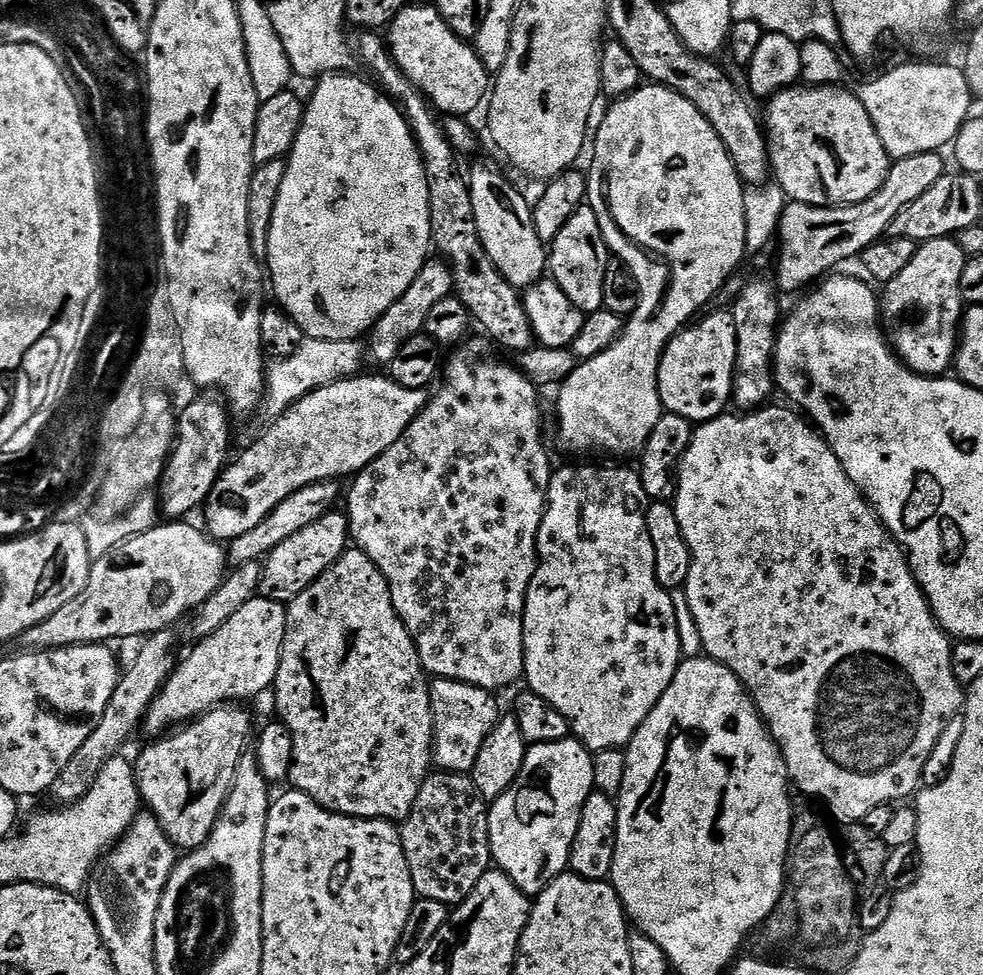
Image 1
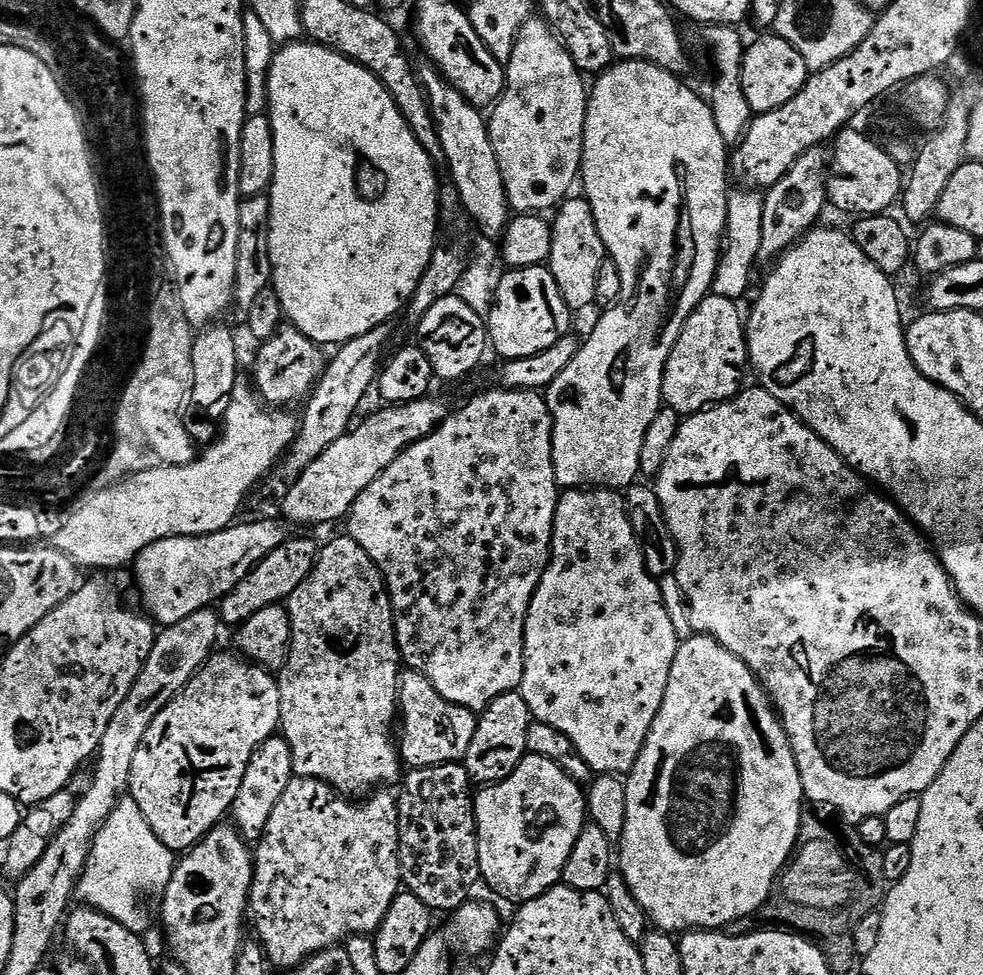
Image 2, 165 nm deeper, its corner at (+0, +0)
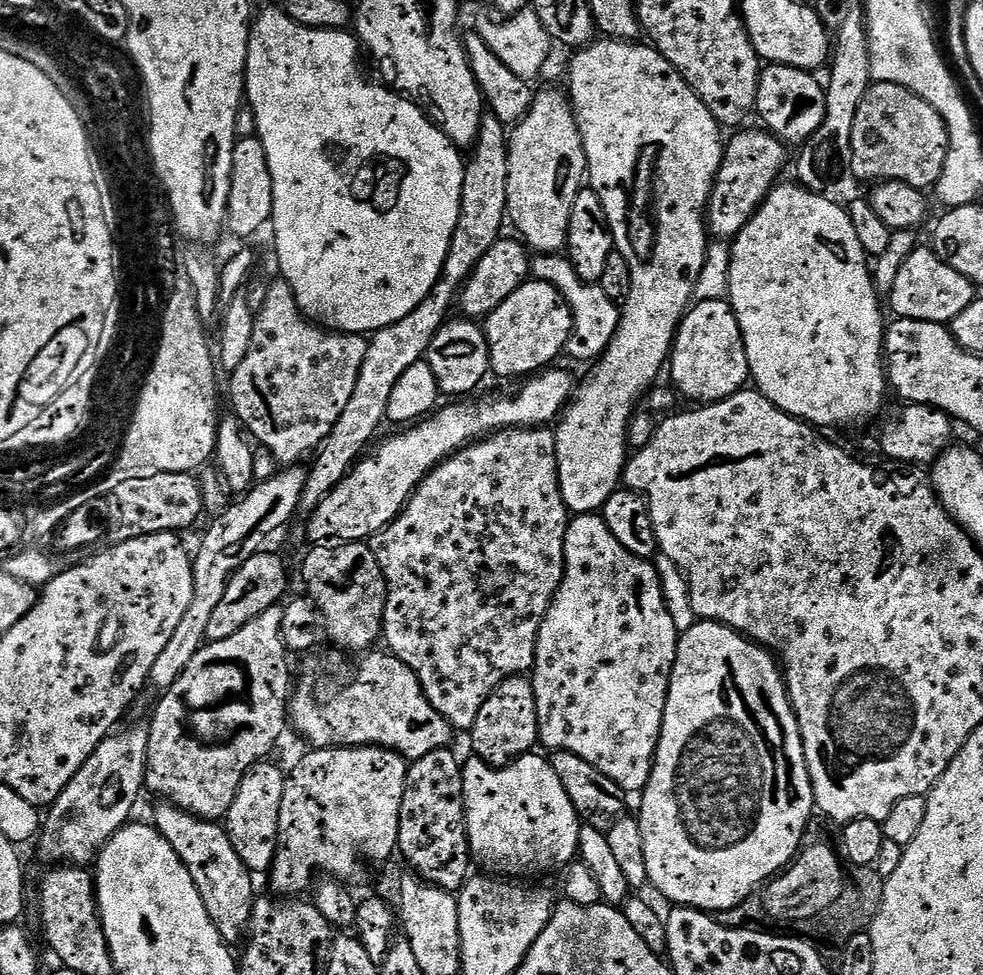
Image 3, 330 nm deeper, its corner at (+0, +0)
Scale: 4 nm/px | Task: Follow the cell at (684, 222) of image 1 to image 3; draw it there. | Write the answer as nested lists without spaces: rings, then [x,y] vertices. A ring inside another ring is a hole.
[[[607,38],[597,39],[588,45],[587,48],[581,48],[575,53],[572,65],[568,68],[568,88],[570,93],[570,103],[572,112],[576,116],[576,125],[580,131],[580,137],[584,143],[584,157],[588,163],[586,169],[587,183],[602,198],[602,210],[606,210],[608,219],[608,228],[612,232],[612,243],[615,251],[630,262],[630,298],[619,309],[620,321],[617,324],[617,332],[614,334],[609,345],[606,346],[604,353],[600,355],[599,360],[591,365],[592,373],[584,381],[575,385],[572,399],[564,408],[558,417],[558,423],[555,425],[556,433],[556,461],[558,462],[558,482],[562,490],[564,505],[568,507],[569,513],[572,514],[596,514],[604,507],[604,503],[621,487],[624,479],[624,465],[630,459],[630,449],[628,447],[628,423],[632,421],[636,403],[645,399],[646,393],[657,383],[660,371],[665,371],[672,355],[672,344],[676,341],[676,331],[680,329],[680,322],[684,318],[685,312],[688,311],[693,303],[696,294],[696,283],[702,274],[702,266],[706,262],[706,254],[710,243],[710,233],[706,227],[706,209],[708,199],[712,193],[712,184],[716,181],[716,175],[720,169],[720,163],[724,161],[725,141],[720,141],[721,125],[716,123],[715,118],[706,110],[704,103],[694,94],[694,90],[666,62],[666,58],[655,47],[647,43],[629,42],[627,40],[610,40]]]

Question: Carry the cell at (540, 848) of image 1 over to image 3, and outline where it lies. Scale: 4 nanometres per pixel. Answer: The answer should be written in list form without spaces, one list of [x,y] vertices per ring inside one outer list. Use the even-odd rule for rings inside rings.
[[[475,754],[463,761],[464,769],[464,813],[468,823],[468,851],[472,859],[480,864],[485,873],[499,874],[504,878],[528,878],[540,876],[543,872],[567,869],[577,859],[580,846],[582,821],[576,812],[566,786],[558,782],[551,763],[537,754],[519,756],[510,764],[493,766],[479,760]]]

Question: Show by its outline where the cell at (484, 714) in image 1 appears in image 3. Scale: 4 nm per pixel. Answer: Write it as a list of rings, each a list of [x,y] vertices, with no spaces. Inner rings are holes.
[[[381,650],[369,651],[361,655],[356,664],[356,673],[349,678],[344,672],[308,672],[299,677],[290,696],[290,724],[304,740],[309,740],[313,749],[318,748],[366,748],[375,746],[389,748],[399,756],[411,762],[418,758],[426,758],[426,754],[434,754],[434,750],[442,750],[453,742],[454,729],[452,723],[434,710],[430,698],[422,690],[414,670],[406,666],[396,656]]]

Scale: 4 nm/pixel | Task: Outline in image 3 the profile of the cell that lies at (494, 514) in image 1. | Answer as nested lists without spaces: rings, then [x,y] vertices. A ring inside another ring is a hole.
[[[551,427],[543,428],[502,428],[469,444],[461,452],[455,452],[434,469],[421,484],[416,493],[408,499],[408,505],[402,509],[391,524],[371,537],[370,547],[378,558],[380,569],[388,583],[388,597],[384,607],[382,621],[382,640],[387,651],[396,656],[418,678],[426,698],[434,710],[452,723],[453,729],[471,730],[478,718],[478,710],[494,694],[494,690],[509,676],[528,674],[536,663],[536,643],[542,622],[546,618],[552,599],[560,589],[564,577],[564,543],[570,513],[564,505],[562,490],[558,482],[558,462],[556,461],[556,433]]]

